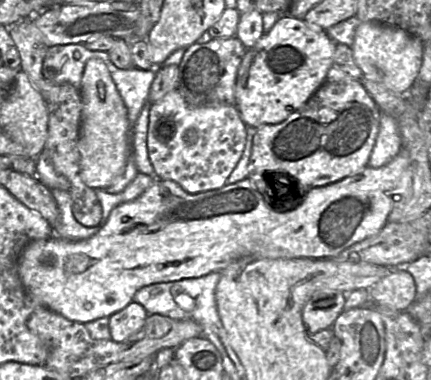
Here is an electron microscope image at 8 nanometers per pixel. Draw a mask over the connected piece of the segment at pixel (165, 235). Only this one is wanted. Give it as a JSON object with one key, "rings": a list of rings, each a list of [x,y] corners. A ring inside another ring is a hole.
{"rings":[[[401,149],[400,153],[388,164],[379,168],[366,167],[359,173],[346,177],[338,182],[313,188],[304,196],[297,196],[299,198],[297,199],[296,208],[282,211],[274,211],[271,209],[265,200],[265,196],[256,189],[249,178],[232,184],[226,184],[219,189],[199,193],[189,193],[174,181],[156,178],[154,183],[137,199],[116,206],[111,211],[106,223],[94,236],[86,240],[72,241],[55,235],[47,239],[36,240],[29,243],[18,258],[17,272],[27,293],[37,301],[40,306],[45,306],[49,310],[70,320],[85,324],[99,318],[109,318],[116,312],[121,311],[133,301],[134,294],[144,286],[160,282],[174,282],[186,278],[200,277],[212,272],[220,272],[236,261],[276,258],[335,258],[339,253],[350,246],[377,235],[389,222],[388,215],[393,207],[393,196],[397,194],[398,187],[400,187],[400,180],[408,165],[409,157],[407,153],[405,151],[402,152]]]}

